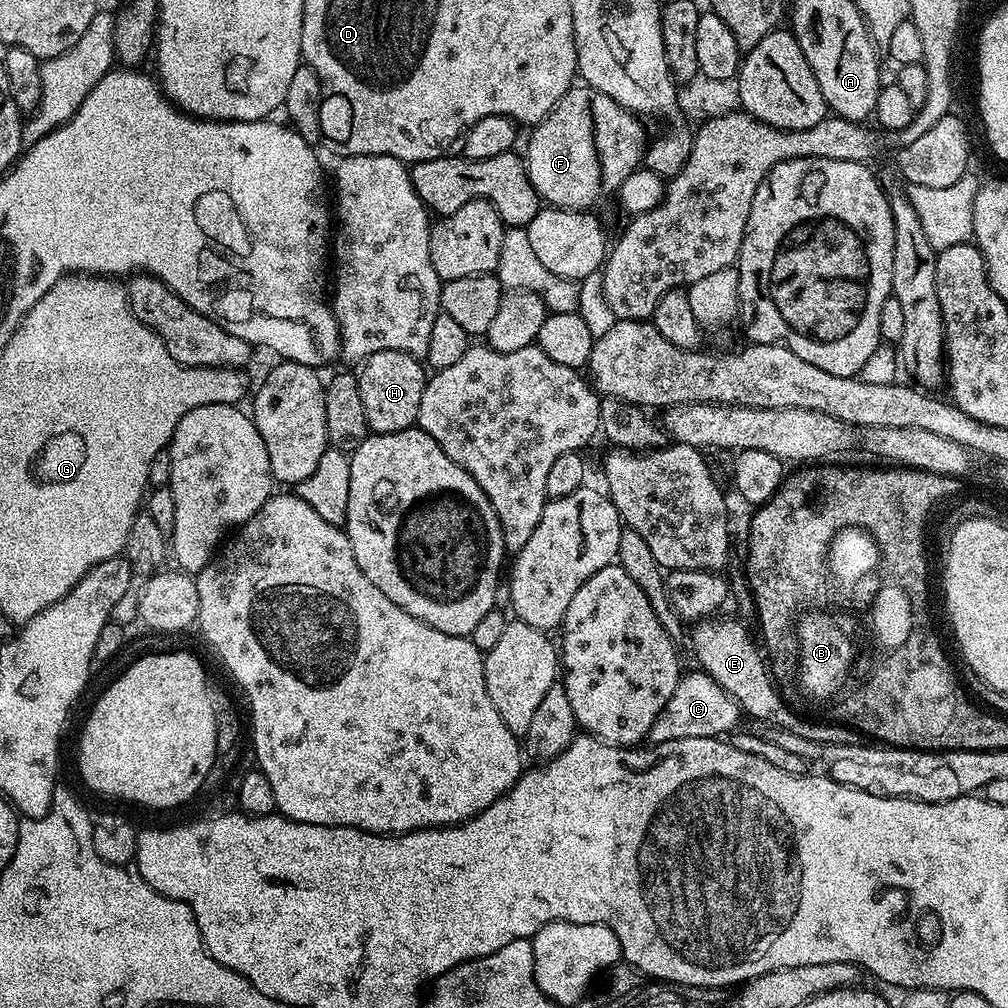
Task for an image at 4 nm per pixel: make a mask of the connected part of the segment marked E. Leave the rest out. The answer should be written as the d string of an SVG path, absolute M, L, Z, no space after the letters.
M705 618L693 627L696 628L693 632L691 629L690 640L692 636L692 652L696 655L697 662L700 663L697 665L699 665L703 671L707 672L710 678L714 678L714 682L718 682L718 686L722 686L722 690L726 690L726 694L730 694L735 698L741 713L743 713L745 717L753 716L754 719L761 720L759 722L761 725L789 730L792 734L801 735L806 741L818 742L819 744L852 745L859 743L859 733L847 725L829 721L826 721L827 723L812 722L792 712L794 710L786 703L770 675L769 665L766 663L757 641L754 639L754 636L754 641L752 641L752 636L748 633L747 626L749 625L736 618L733 618L734 620L716 619L720 618Z

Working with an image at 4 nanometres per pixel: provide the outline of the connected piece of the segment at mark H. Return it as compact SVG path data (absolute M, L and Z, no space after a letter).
M378 350L363 361L359 368L362 410L366 410L369 429L379 434L413 427L418 418L418 406L422 406L426 383L425 365L415 356L402 354L402 350Z

